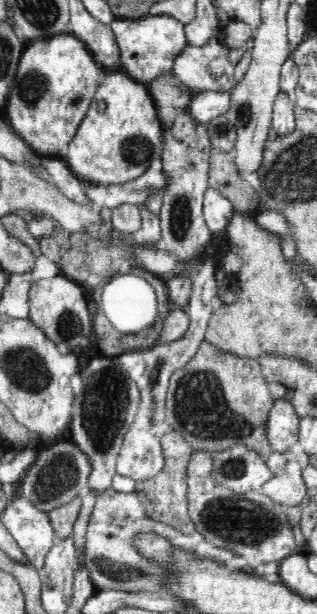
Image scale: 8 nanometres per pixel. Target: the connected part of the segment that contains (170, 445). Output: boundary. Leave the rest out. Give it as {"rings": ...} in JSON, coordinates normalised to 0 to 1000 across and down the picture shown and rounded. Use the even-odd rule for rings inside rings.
{"rings":[[[536,699],[514,707],[508,713],[508,731],[521,754],[514,764],[495,769],[483,777],[461,782],[432,783],[426,787],[426,803],[442,808],[442,818],[454,824],[454,832],[467,836],[467,842],[486,849],[505,849],[524,855],[549,858],[549,862],[599,870],[615,863],[612,852],[593,839],[593,814],[587,808],[587,788],[593,788],[593,752],[599,752],[609,730],[593,718],[555,700]]]}

